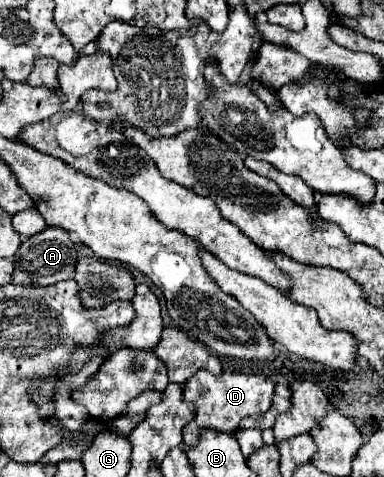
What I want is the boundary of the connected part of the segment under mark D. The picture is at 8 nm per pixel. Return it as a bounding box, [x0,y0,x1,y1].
[182,370,274,446]

